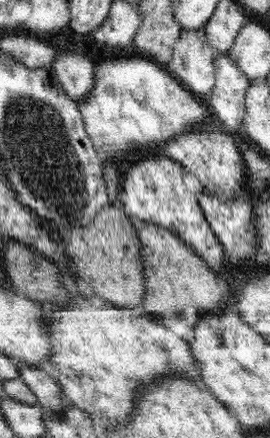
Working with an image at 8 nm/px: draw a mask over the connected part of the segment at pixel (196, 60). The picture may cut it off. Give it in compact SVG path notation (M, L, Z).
M204 29L181 31L171 54L166 72L187 91L205 101L215 85L216 51L208 43Z

